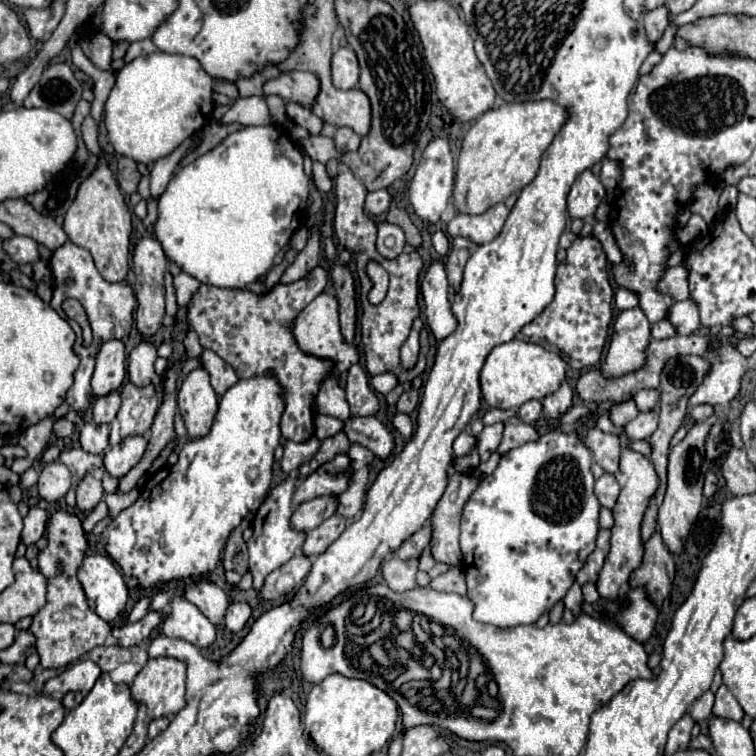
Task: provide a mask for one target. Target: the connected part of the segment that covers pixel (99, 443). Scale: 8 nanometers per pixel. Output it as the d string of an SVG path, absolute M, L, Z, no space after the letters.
M88 422L80 428L80 444L86 452L92 454L104 454L104 450L108 448L108 424L96 424L96 422Z

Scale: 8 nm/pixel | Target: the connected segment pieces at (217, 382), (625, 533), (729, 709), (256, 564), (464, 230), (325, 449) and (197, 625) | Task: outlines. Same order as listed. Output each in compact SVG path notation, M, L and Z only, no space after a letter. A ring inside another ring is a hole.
M204 350L200 354L200 362L202 362L202 368L208 372L210 376L210 384L212 388L216 390L218 396L222 396L232 384L238 382L238 376L236 372L232 370L230 364L226 364L220 356L216 356L212 350Z
M622 448L620 470L616 472L616 480L622 486L622 492L616 500L616 506L612 508L614 526L612 526L612 538L610 538L610 552L604 560L600 576L596 580L598 594L608 600L616 600L620 586L624 586L628 582L630 574L640 566L640 560L644 554L644 544L640 538L640 524L642 524L644 510L658 488L658 476L654 472L652 462L646 456L642 456L634 450L628 450L628 448Z
M724 684L716 692L716 704L714 704L712 714L720 716L720 718L730 718L736 722L740 722L744 718L744 710L740 708L738 700L732 696L732 692Z
M292 472L282 484L278 484L276 488L270 490L270 494L264 498L264 502L260 504L258 512L256 512L256 518L252 522L252 538L246 542L248 544L248 560L250 560L250 574L254 578L254 590L260 590L264 586L264 580L266 576L280 568L282 564L286 564L296 550L302 548L304 540L306 540L306 534L300 532L300 530L294 530L290 526L290 516L292 516L292 494L296 490L296 480L298 480L298 474Z
M500 202L500 204L488 208L484 214L478 214L478 216L456 214L448 222L446 232L452 238L464 236L464 238L472 240L476 246L480 246L480 244L492 242L500 234L508 214L510 214L510 204L508 202Z
M338 434L336 438L328 438L328 440L324 440L322 446L320 446L320 452L310 460L312 470L316 470L320 464L332 460L336 454L346 452L346 448L348 448L348 438L346 438L344 434ZM342 440L344 440L344 442L342 442Z
M184 596L170 600L170 610L162 622L162 632L172 638L188 640L198 648L208 648L216 638L216 626Z

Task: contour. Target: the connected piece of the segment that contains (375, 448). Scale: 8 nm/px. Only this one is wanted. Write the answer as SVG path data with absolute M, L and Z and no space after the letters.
M348 418L344 422L344 432L352 444L362 444L370 448L380 460L386 460L394 450L394 434L378 418Z

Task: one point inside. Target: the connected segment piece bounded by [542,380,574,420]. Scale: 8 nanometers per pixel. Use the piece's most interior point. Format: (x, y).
(555, 405)

